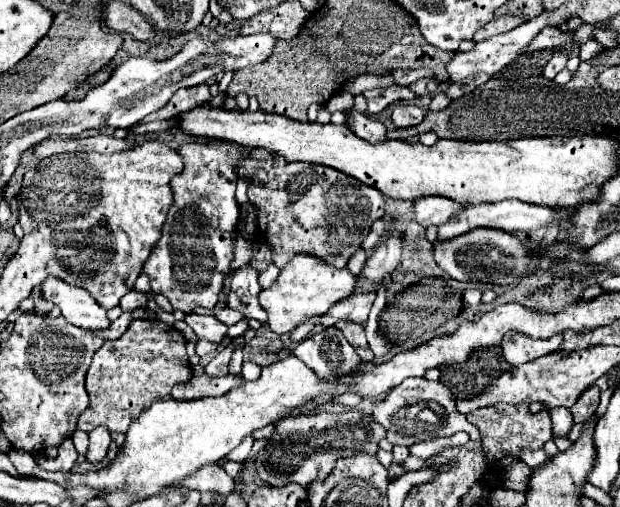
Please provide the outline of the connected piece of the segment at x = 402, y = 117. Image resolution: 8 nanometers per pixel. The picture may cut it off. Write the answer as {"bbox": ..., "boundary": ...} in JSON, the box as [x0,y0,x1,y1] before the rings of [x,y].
{"bbox":[393,105,425,127],"boundary":[[[399,105],[395,107],[393,111],[393,123],[395,127],[413,127],[413,125],[419,125],[423,119],[425,119],[425,111],[415,107],[415,105]]]}

